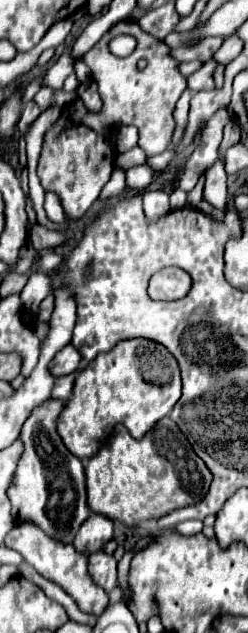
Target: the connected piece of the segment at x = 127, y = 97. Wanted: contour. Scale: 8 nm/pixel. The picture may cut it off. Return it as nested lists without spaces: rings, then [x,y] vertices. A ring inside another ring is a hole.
[[[121,21],[111,29],[83,57],[85,65],[91,69],[91,77],[99,85],[99,95],[103,99],[103,111],[91,113],[81,111],[81,101],[67,105],[61,119],[45,133],[43,151],[39,159],[39,179],[45,191],[55,193],[61,199],[67,219],[77,221],[85,215],[85,211],[97,201],[103,185],[109,181],[113,172],[113,133],[119,125],[133,123],[139,129],[139,145],[145,153],[159,155],[167,149],[173,135],[173,109],[177,99],[187,87],[185,77],[177,71],[177,61],[169,57],[169,47],[163,41],[141,31],[141,27],[133,21]],[[129,34],[137,39],[135,51],[121,59],[109,51],[109,42],[116,36]],[[147,59],[149,65],[139,71],[137,61]],[[109,85],[109,97],[107,97]]]

